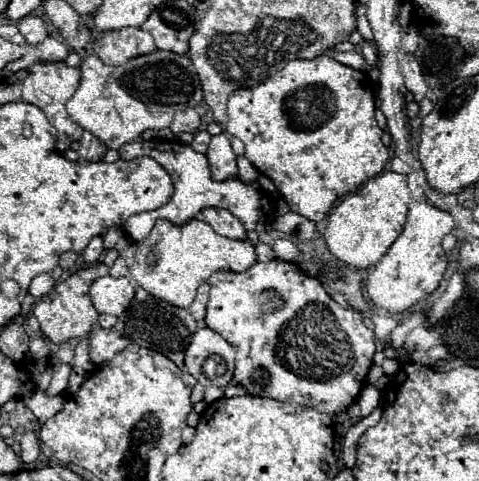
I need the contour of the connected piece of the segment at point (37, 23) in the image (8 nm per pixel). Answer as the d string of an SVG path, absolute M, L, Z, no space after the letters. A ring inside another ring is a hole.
M24 16L22 20L18 20L18 30L22 32L24 40L28 44L40 44L48 34L46 34L46 24L36 18L36 16Z

